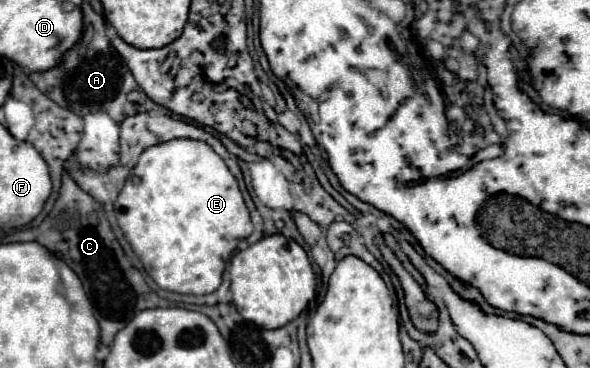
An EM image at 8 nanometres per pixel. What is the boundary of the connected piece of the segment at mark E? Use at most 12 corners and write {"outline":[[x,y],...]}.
{"outline":[[207,143],[147,147],[115,213],[165,291],[213,293],[253,231]]}

